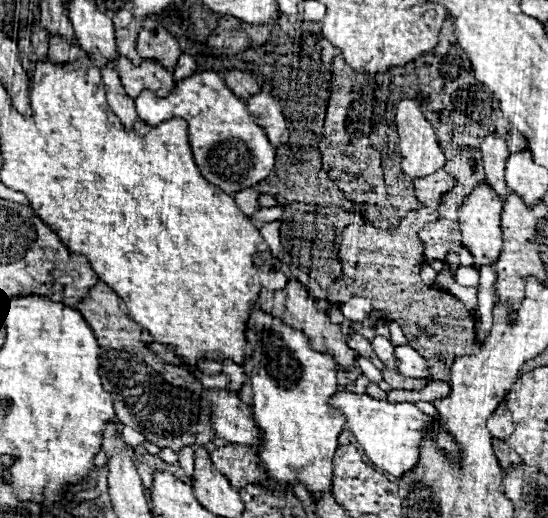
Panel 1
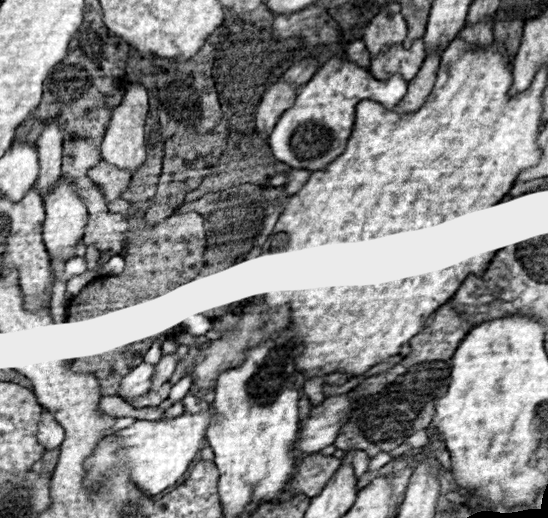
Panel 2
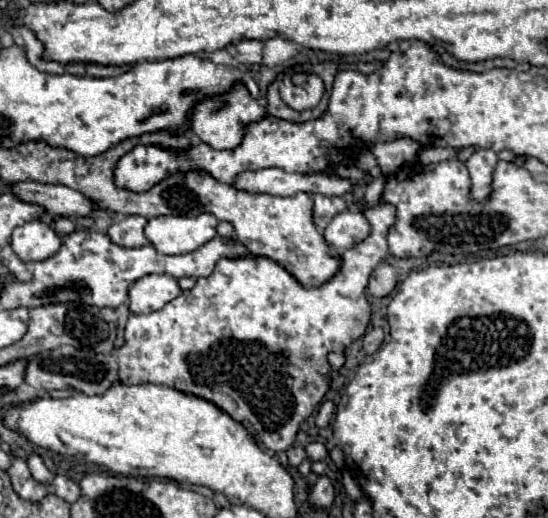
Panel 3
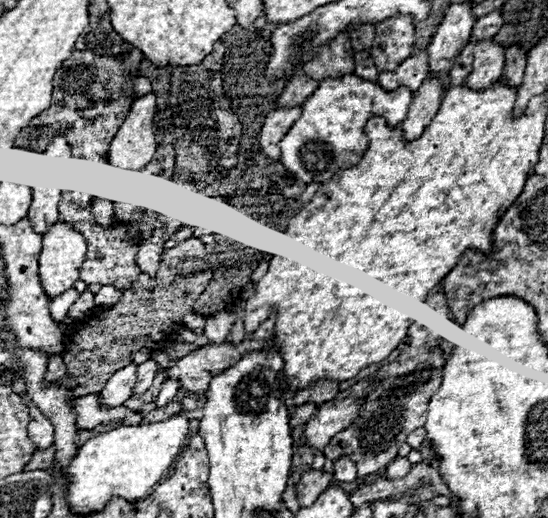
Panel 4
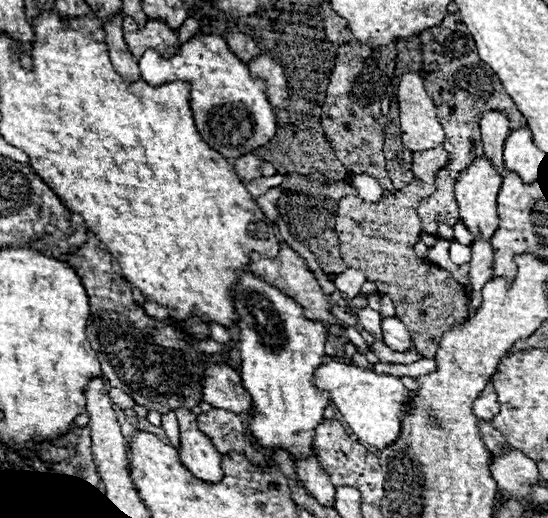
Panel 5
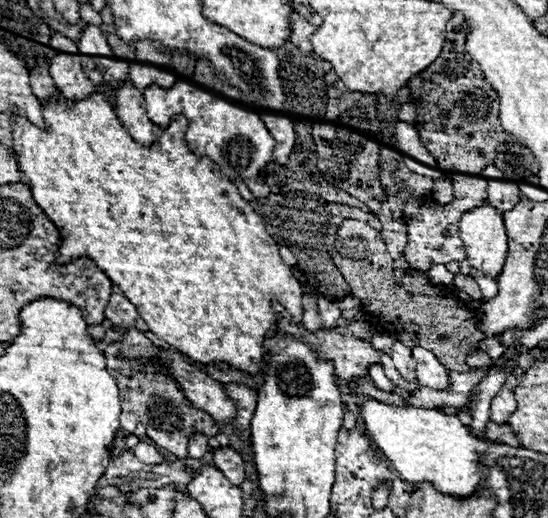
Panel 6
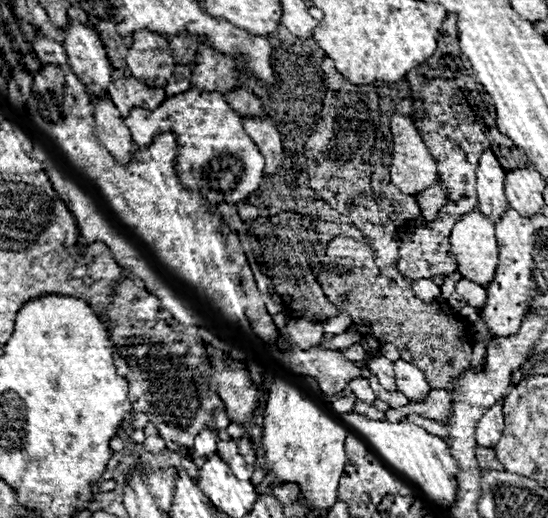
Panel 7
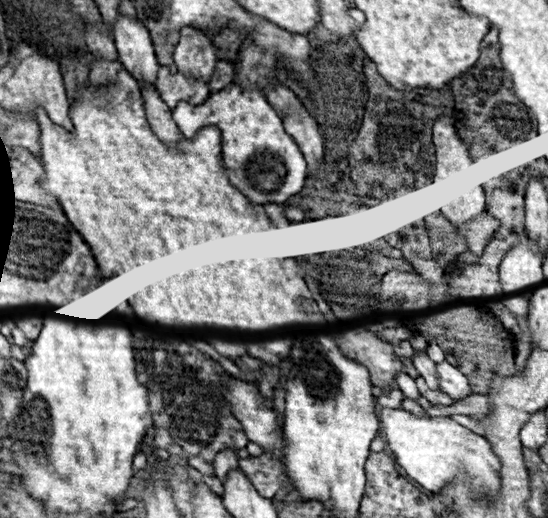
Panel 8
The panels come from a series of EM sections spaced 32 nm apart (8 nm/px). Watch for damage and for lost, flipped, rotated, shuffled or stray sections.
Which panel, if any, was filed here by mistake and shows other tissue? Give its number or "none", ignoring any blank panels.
3

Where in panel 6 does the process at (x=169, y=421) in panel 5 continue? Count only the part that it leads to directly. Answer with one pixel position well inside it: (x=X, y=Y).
(x=198, y=446)

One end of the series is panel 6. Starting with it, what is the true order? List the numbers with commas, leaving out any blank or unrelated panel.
6, 4, 7, 8, 2, 1, 5

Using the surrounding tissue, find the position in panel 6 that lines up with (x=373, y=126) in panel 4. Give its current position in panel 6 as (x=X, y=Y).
(x=180, y=122)

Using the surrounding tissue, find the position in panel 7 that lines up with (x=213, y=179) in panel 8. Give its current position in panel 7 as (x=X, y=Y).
(x=167, y=185)

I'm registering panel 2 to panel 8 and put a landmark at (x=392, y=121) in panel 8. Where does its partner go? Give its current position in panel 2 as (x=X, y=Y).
(x=187, y=94)

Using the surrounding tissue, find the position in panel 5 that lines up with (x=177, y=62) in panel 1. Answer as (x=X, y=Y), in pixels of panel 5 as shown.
(x=182, y=25)

